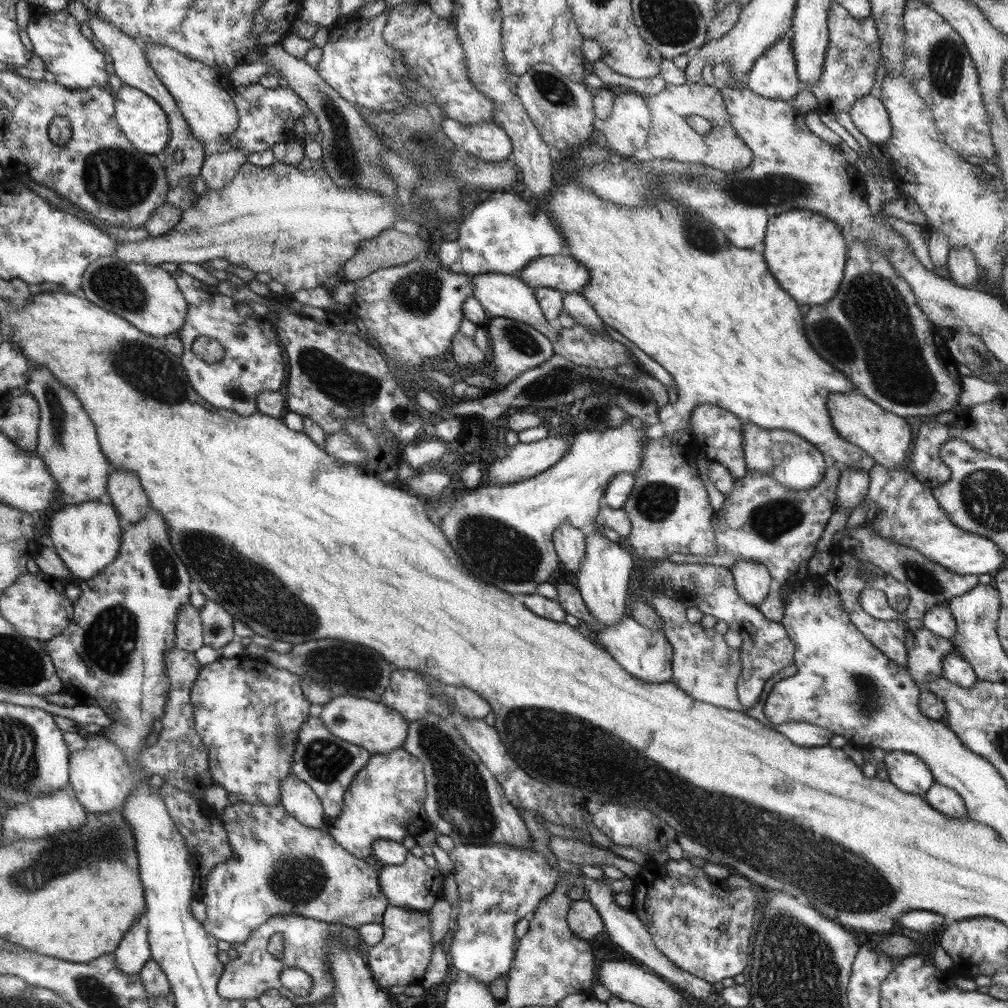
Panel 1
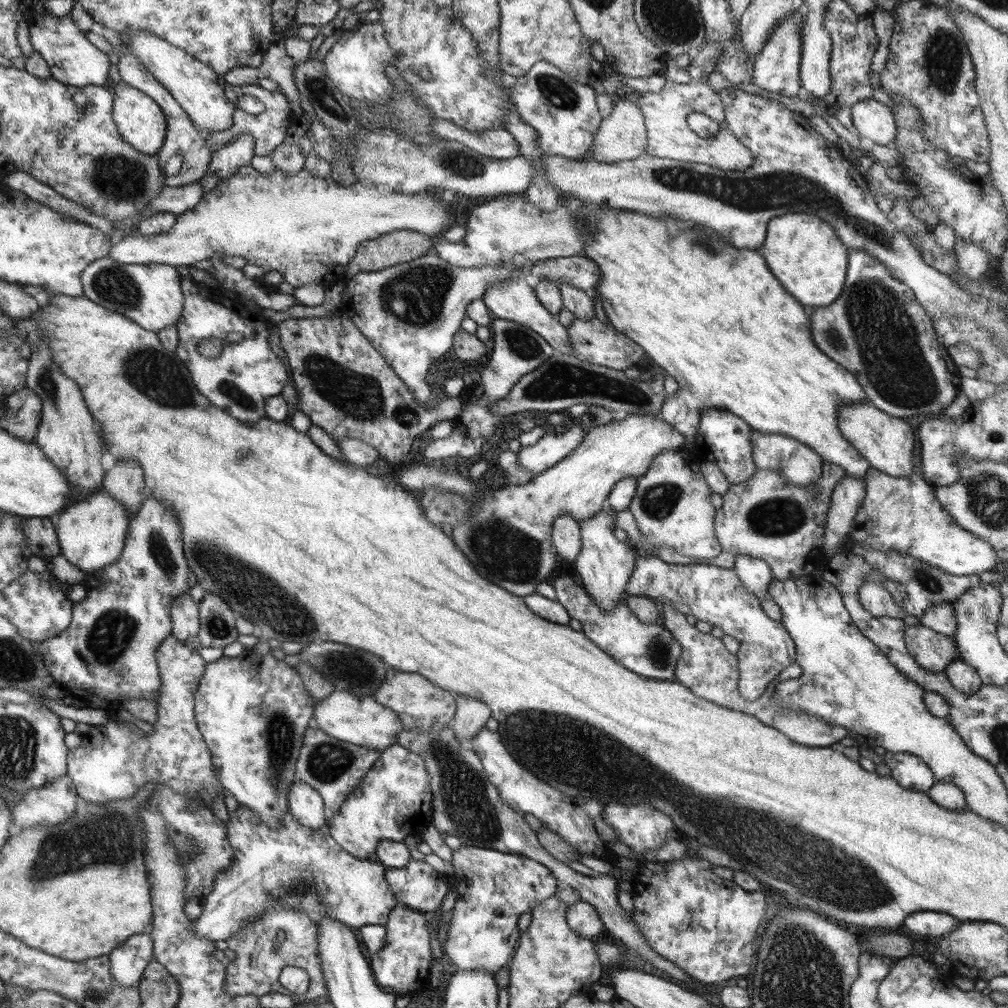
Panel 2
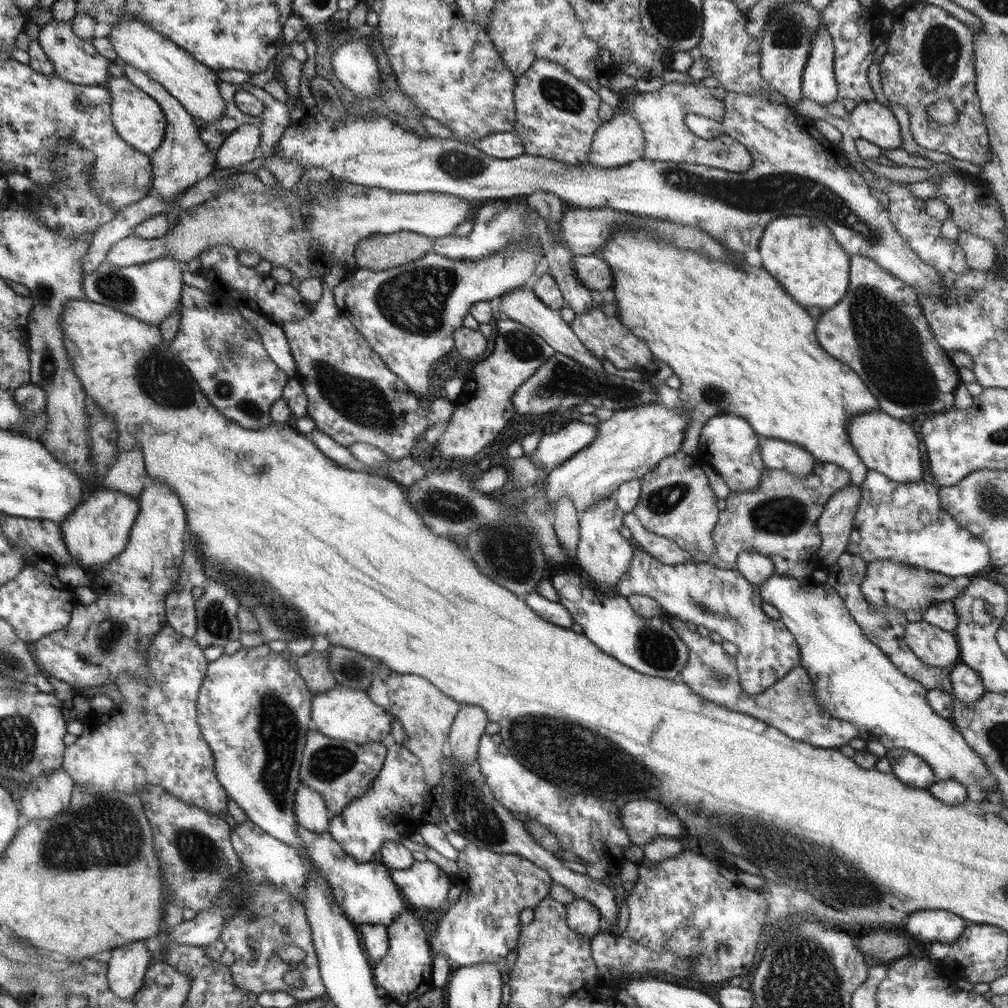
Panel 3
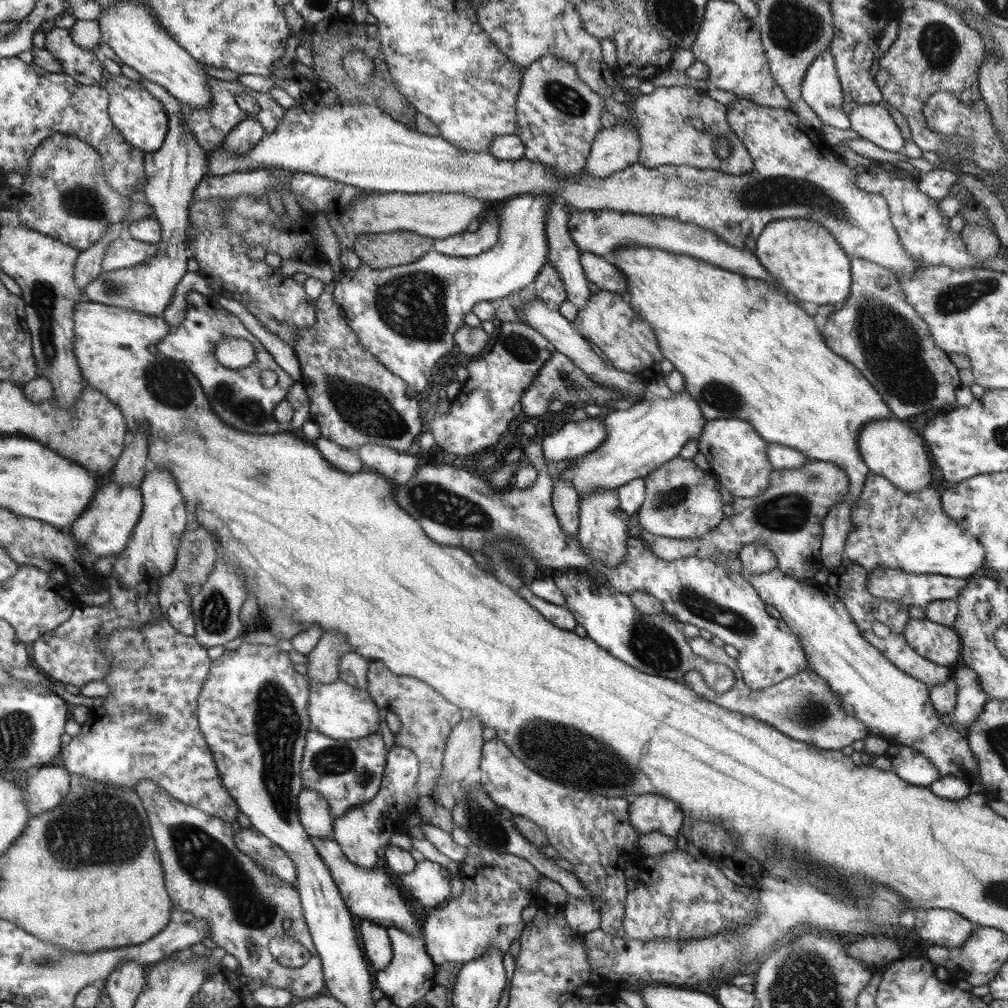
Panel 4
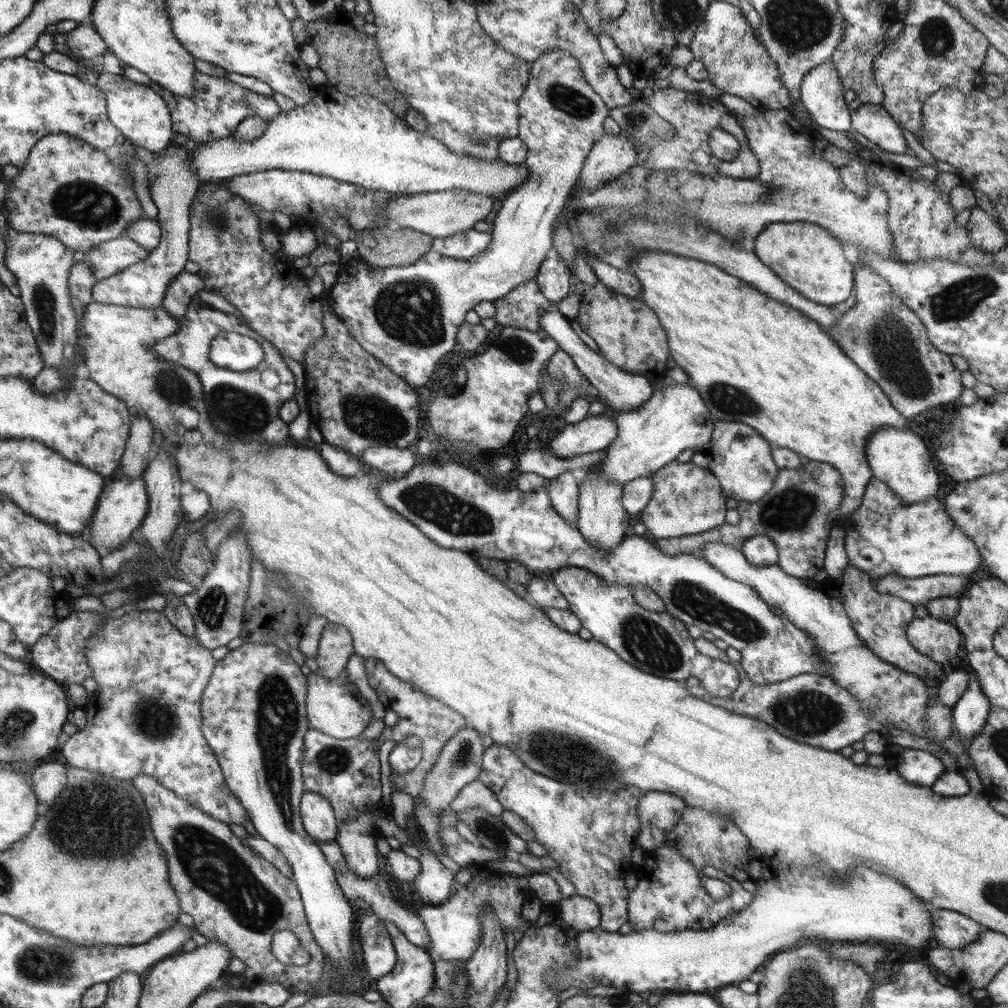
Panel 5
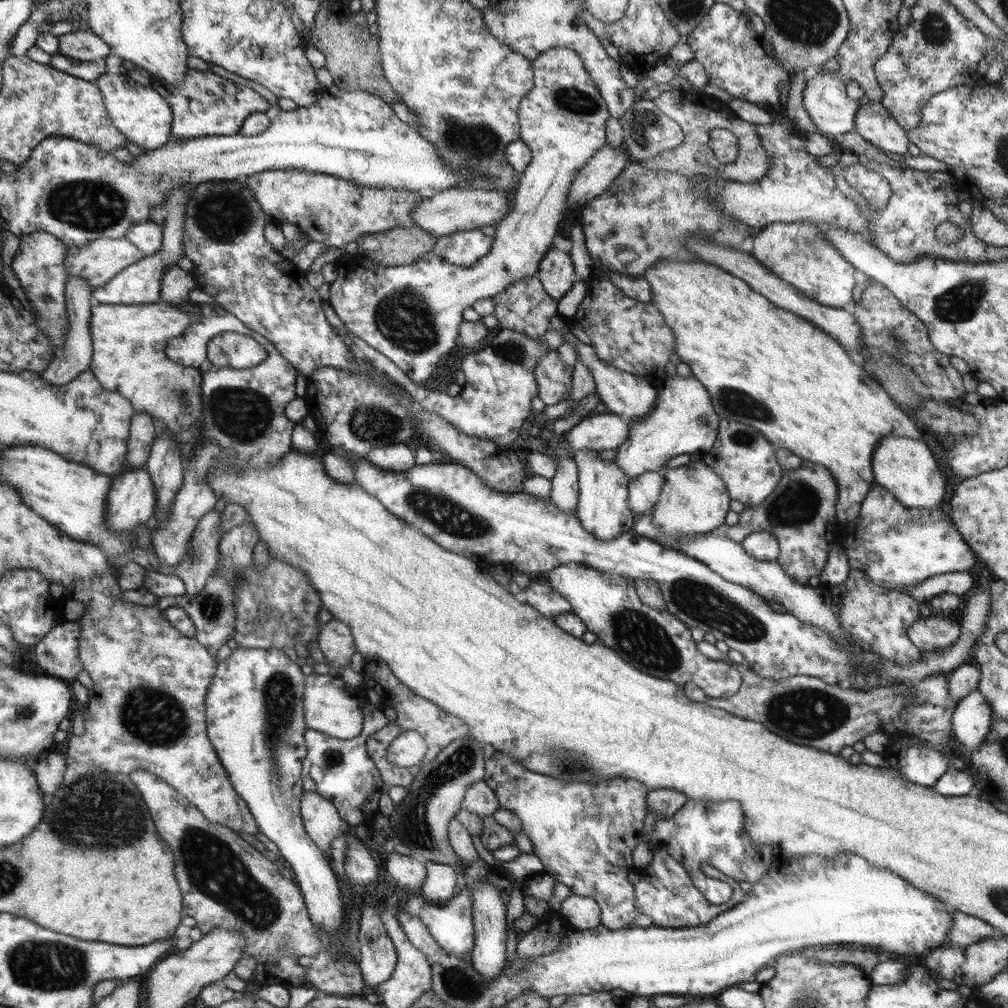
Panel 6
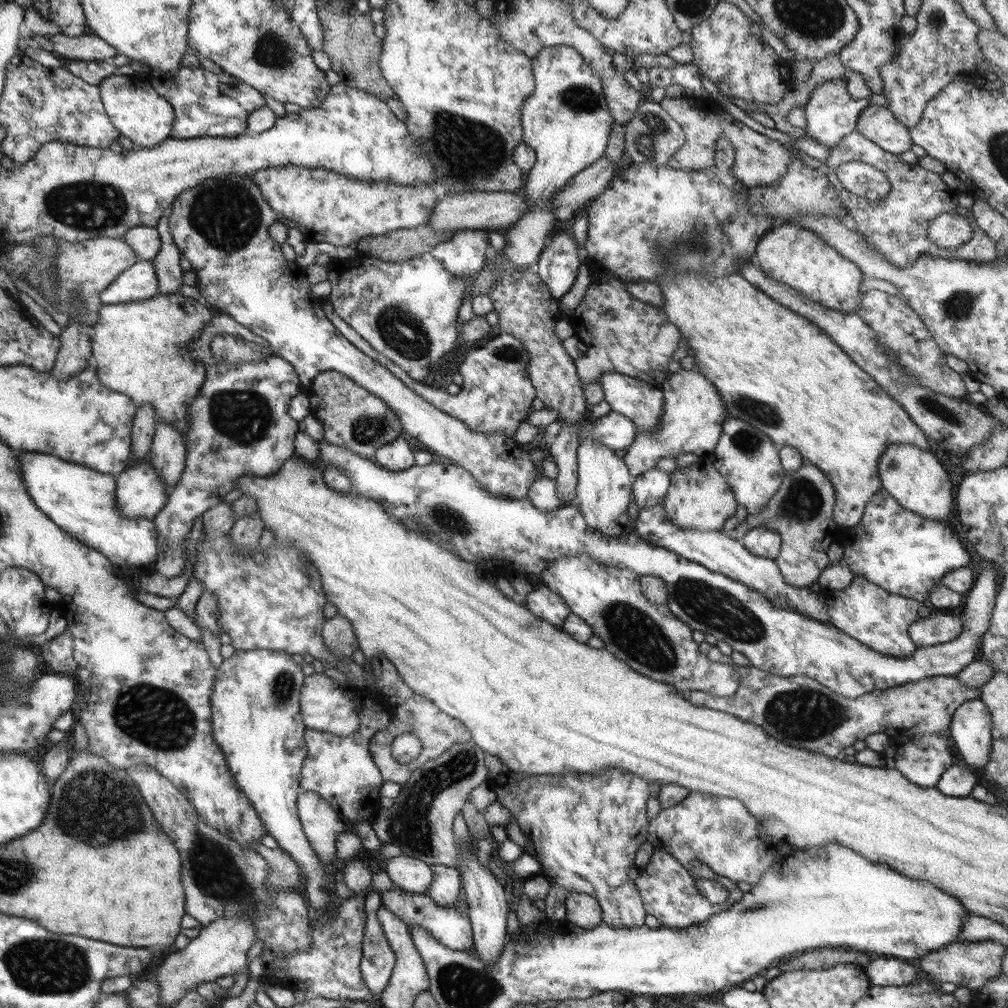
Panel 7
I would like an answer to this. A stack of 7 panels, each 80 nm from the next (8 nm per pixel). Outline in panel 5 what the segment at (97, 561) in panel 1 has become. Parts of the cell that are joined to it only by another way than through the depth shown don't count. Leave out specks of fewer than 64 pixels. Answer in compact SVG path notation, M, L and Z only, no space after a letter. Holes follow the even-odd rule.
M122 477L103 488L103 492L99 496L98 507L88 523L90 536L87 540L96 550L100 550L100 548L104 548L104 550L122 549L134 530L141 526L149 509L150 496L148 496L147 485L143 477Z

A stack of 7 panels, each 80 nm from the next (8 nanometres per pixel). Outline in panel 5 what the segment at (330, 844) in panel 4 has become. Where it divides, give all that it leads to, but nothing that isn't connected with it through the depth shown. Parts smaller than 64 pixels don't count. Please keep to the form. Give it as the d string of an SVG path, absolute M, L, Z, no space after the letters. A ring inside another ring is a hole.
M336 841L319 842L320 848L324 851L324 856L327 858L328 863L336 869L336 877L340 888L344 893L344 896L352 903L352 908L355 908L360 914L372 913L375 914L383 922L391 922L401 929L408 940L416 945L420 945L427 951L429 943L428 931L426 930L425 924L419 918L418 915L408 911L408 909L401 906L397 901L392 892L388 882L384 880L384 876L380 874L372 876L372 878L362 878L358 876L352 869L348 868L346 857L343 855L341 846Z

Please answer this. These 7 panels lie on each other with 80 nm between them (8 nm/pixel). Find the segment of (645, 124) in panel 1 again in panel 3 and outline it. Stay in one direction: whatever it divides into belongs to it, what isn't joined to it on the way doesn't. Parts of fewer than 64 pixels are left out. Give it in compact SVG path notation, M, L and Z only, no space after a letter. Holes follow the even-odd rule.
M618 109L614 116L604 121L597 129L591 144L588 160L602 168L620 168L625 164L642 159L645 153L644 131L635 114L628 109Z

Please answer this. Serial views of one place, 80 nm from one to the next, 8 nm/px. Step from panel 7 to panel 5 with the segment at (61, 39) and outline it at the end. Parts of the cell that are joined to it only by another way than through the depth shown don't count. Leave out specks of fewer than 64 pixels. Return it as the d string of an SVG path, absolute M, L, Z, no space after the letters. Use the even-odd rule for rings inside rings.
M90 21L79 23L67 36L68 50L72 57L94 59L108 52L108 46Z

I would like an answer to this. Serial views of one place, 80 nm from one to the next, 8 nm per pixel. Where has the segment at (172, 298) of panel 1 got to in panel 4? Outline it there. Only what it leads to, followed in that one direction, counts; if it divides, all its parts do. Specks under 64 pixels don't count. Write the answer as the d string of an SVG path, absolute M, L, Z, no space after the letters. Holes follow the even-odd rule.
M142 77L139 83L162 101L169 117L169 130L162 147L156 152L144 154L145 200L153 206L153 216L163 227L162 239L159 242L159 252L156 257L146 261L146 264L120 270L104 271L86 286L86 299L100 304L112 305L116 308L126 308L144 316L160 317L168 308L174 297L176 287L187 273L187 263L190 257L185 244L185 232L190 220L191 200L202 180L209 171L209 154L199 141L192 136L187 121L181 115L179 100L172 96L161 84Z

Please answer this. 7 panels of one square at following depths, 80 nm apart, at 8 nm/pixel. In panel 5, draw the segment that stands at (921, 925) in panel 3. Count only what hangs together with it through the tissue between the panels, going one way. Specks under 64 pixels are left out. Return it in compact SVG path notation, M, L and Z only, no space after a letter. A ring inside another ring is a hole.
M936 909L931 914L931 921L933 922L933 938L940 946L950 949L959 949L973 940L977 939L982 929L986 929L981 924L974 922L971 918L964 916L953 910Z

